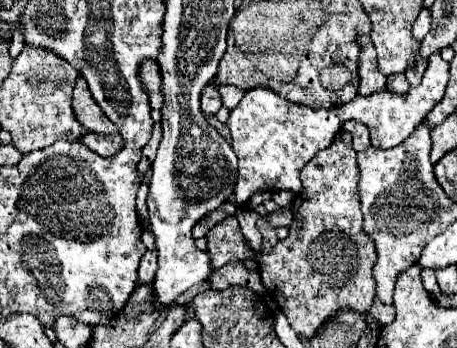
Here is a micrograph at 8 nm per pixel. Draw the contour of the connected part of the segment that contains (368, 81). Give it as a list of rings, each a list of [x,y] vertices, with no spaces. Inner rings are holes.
[[[361,36],[359,38],[361,48],[361,56],[359,56],[359,96],[369,96],[375,92],[381,92],[387,88],[387,78],[377,70],[377,58],[375,58],[375,50],[373,50],[373,42],[369,36]]]

